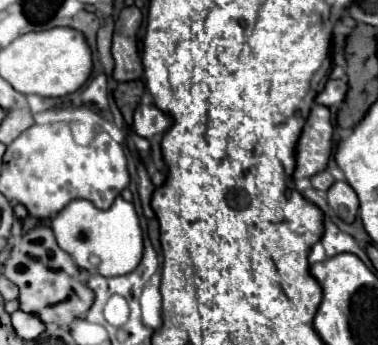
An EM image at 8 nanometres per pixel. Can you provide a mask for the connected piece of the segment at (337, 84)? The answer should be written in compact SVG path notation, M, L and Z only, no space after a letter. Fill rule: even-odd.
M331 79L325 89L319 93L317 97L317 103L321 105L327 105L327 107L333 107L333 105L341 105L345 101L345 95L349 91L349 85L347 81L343 79Z

